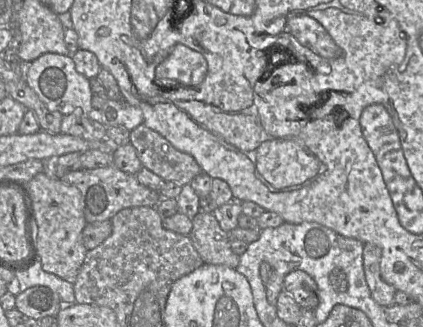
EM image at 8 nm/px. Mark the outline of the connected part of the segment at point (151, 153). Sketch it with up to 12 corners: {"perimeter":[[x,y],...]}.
{"perimeter":[[145,124],[130,143],[142,166],[166,182],[184,186],[204,172]]}

